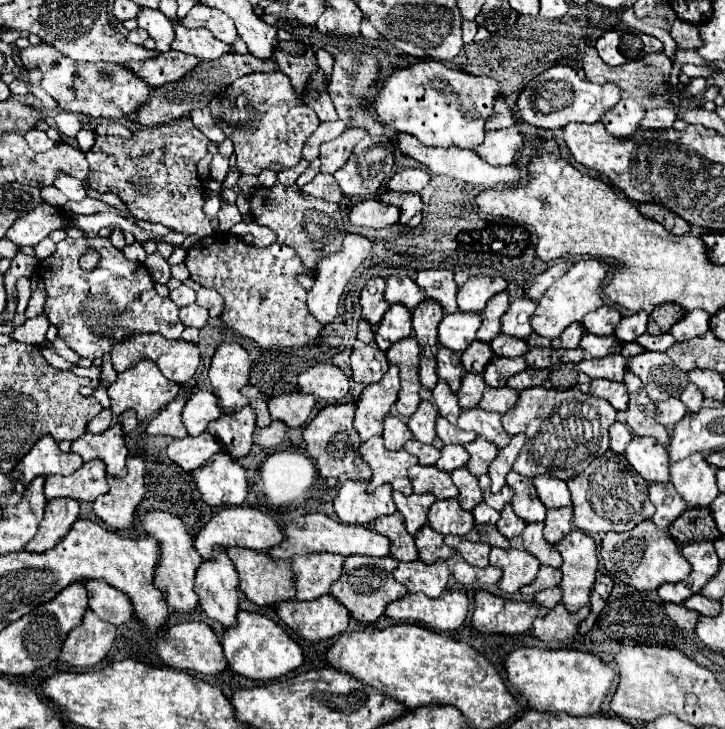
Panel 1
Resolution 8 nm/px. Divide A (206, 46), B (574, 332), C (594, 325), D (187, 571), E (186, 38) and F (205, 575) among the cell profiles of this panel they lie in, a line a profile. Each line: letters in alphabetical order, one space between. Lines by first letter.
A E
B
C
D
F

